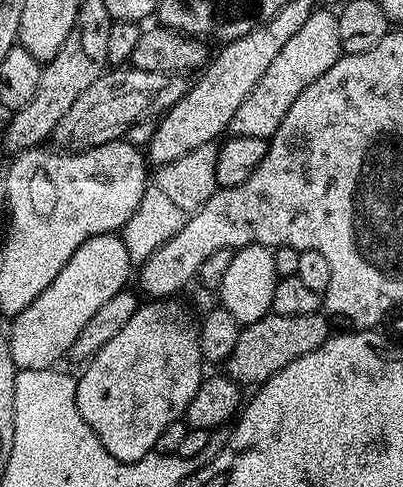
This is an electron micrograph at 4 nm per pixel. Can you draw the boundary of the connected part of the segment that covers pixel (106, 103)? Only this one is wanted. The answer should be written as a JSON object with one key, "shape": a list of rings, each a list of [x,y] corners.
{"shape":[[[130,66],[108,70],[69,106],[69,114],[57,122],[53,140],[63,150],[86,150],[123,138],[126,132],[138,124],[146,124],[152,118],[162,117],[181,99],[189,87],[182,75],[170,72],[150,72]]]}

